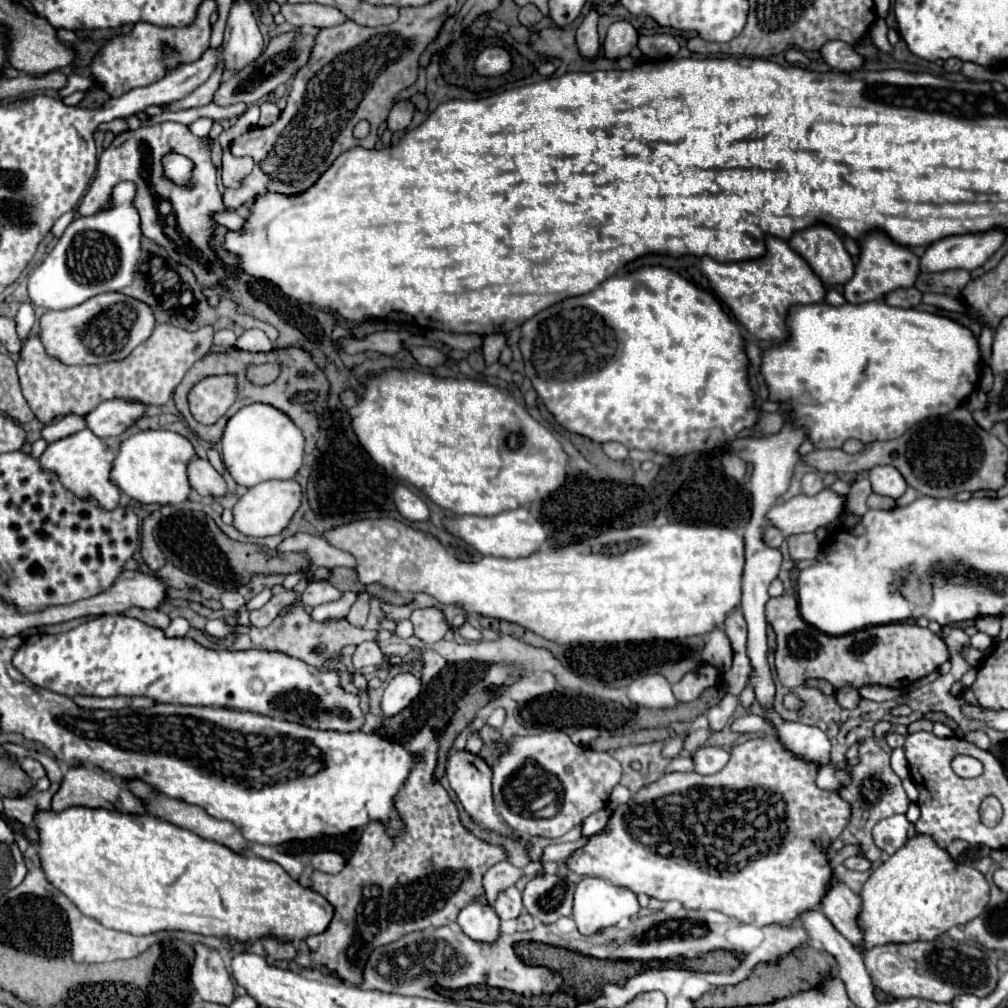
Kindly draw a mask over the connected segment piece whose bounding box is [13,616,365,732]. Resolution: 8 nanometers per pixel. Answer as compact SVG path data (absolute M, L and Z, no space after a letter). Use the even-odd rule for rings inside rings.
M99 616L95 620L87 620L83 624L79 624L77 628L63 632L63 634L35 634L25 638L25 642L21 644L21 648L15 652L13 656L13 666L35 686L63 694L63 696L147 696L151 700L155 700L157 704L185 704L185 706L217 706L217 708L237 708L237 710L249 710L261 716L275 716L279 720L291 720L315 730L335 730L335 732L357 732L363 728L365 724L365 712L361 710L361 694L357 692L347 692L341 686L341 678L339 672L335 670L319 670L311 664L303 664L303 660L295 660L293 656L283 656L283 652L267 652L267 650L209 650L205 646L201 646L199 642L195 642L193 638L169 638L165 636L165 632L161 628L155 626L147 626L141 620L129 618L129 616Z

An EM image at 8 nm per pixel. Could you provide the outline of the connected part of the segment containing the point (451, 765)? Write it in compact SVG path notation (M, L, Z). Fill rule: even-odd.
M467 750L451 756L447 762L449 784L457 792L463 808L475 818L477 824L507 834L509 828L499 822L491 796L491 768L485 764L485 772L481 772L475 762L477 756Z

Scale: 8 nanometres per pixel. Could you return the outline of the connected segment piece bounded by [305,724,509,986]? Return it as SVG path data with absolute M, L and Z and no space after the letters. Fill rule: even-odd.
M427 724L407 744L413 754L421 754L421 762L415 764L409 780L405 782L397 798L397 810L407 824L405 832L399 838L391 840L379 822L369 822L363 830L363 836L355 854L351 856L351 860L345 864L345 868L339 874L331 876L317 870L313 872L311 888L319 892L321 896L325 896L335 906L335 918L323 934L307 938L309 964L305 964L305 968L325 964L331 976L337 976L345 984L361 986L363 968L367 966L367 960L377 946L387 946L403 938L405 934L419 932L429 926L439 928L439 926L447 926L455 922L459 912L471 900L479 900L485 896L485 890L483 890L485 872L497 862L507 860L509 854L501 844L485 842L463 826L455 802L449 798L449 792L443 788L443 784L435 778L435 768L439 762L437 738L439 734L435 732L433 724Z

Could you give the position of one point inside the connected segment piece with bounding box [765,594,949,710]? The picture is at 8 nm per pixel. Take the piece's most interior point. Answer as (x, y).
(895, 655)

